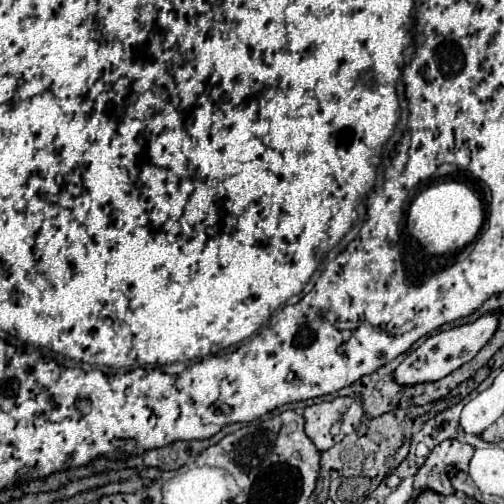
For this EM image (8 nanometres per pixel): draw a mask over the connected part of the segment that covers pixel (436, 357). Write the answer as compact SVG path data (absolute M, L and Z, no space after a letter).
M500 310L486 312L470 324L464 324L460 328L442 330L442 332L426 338L426 342L422 346L418 346L414 352L410 352L400 362L400 366L394 372L396 382L406 384L406 386L414 386L414 384L420 384L420 382L434 382L434 380L440 380L440 378L448 376L456 368L460 368L462 364L472 360L480 352L480 348L484 348L484 344L494 336L494 332L498 328L498 318L500 318Z

